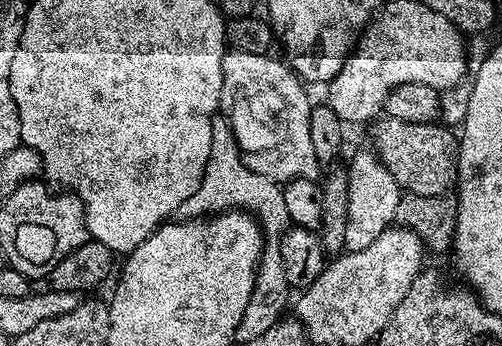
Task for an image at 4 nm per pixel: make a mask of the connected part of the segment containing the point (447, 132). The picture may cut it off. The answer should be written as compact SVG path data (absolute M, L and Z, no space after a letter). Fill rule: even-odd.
M384 117L375 124L375 127L374 150L386 165L386 169L390 169L394 181L398 181L400 188L407 194L448 195L451 187L457 186L460 145L457 132L451 126L441 125L436 121L410 124L406 121Z

